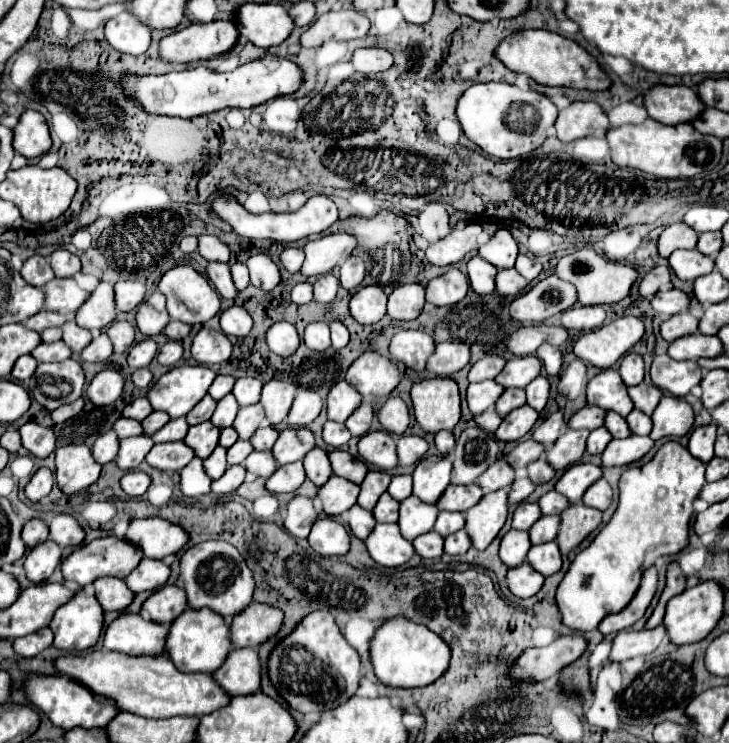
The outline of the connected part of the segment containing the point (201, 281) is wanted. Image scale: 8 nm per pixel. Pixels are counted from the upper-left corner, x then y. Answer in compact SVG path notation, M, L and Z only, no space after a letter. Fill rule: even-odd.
M191 265L169 269L159 283L159 291L167 297L171 319L179 319L189 325L213 319L221 307L217 291Z

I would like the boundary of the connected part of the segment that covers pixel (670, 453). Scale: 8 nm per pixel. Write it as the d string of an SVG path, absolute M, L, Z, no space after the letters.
M675 441L665 443L643 467L627 469L619 481L619 507L595 541L571 563L557 589L561 621L573 631L591 631L635 597L643 573L659 557L677 555L689 545L693 501L705 485L705 465Z

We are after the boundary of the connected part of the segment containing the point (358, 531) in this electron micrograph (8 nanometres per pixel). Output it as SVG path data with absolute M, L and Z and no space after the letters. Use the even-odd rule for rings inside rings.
M353 505L349 509L349 527L351 527L351 531L353 531L353 535L357 539L365 541L375 525L377 525L377 521L375 521L375 517L373 517L371 511L365 511L359 505Z

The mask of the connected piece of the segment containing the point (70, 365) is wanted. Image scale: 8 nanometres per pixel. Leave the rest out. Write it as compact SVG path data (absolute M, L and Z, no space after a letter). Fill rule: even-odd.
M75 359L61 363L39 363L35 375L29 379L29 389L35 401L49 411L79 399L83 385L85 373L81 363Z

